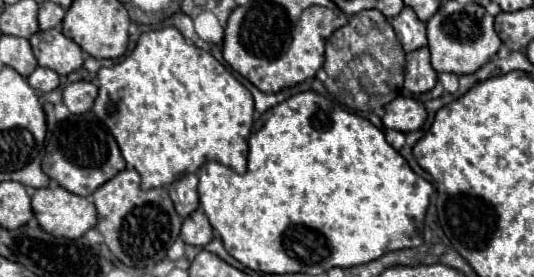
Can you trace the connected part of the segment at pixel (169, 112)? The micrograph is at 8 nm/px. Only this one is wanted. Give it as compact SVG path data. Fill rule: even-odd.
M173 26L163 30L143 32L135 50L111 68L101 68L97 74L99 96L93 112L115 136L121 154L129 166L141 174L141 188L169 186L185 174L197 172L205 162L219 162L233 168L237 174L247 172L247 138L253 128L253 96L235 80L235 76L217 62L209 52L185 42Z

